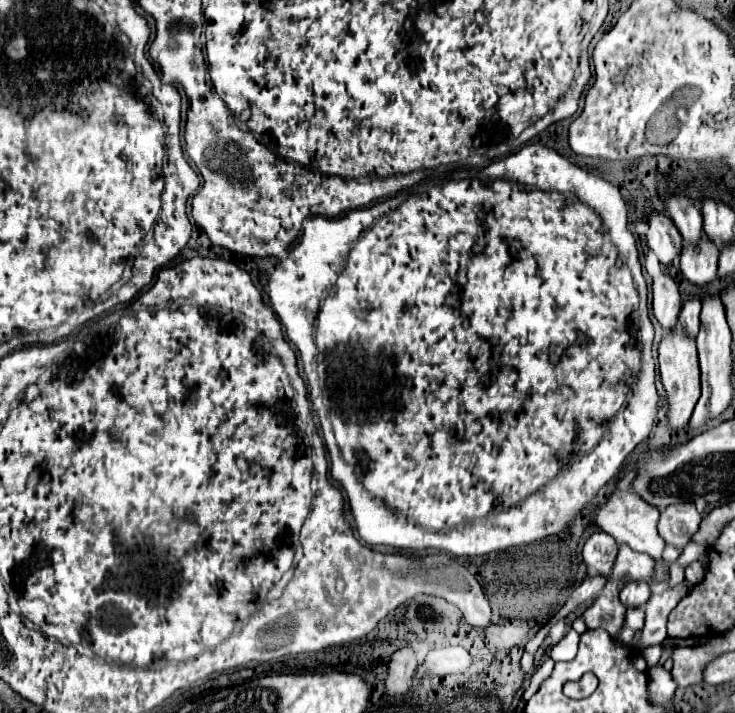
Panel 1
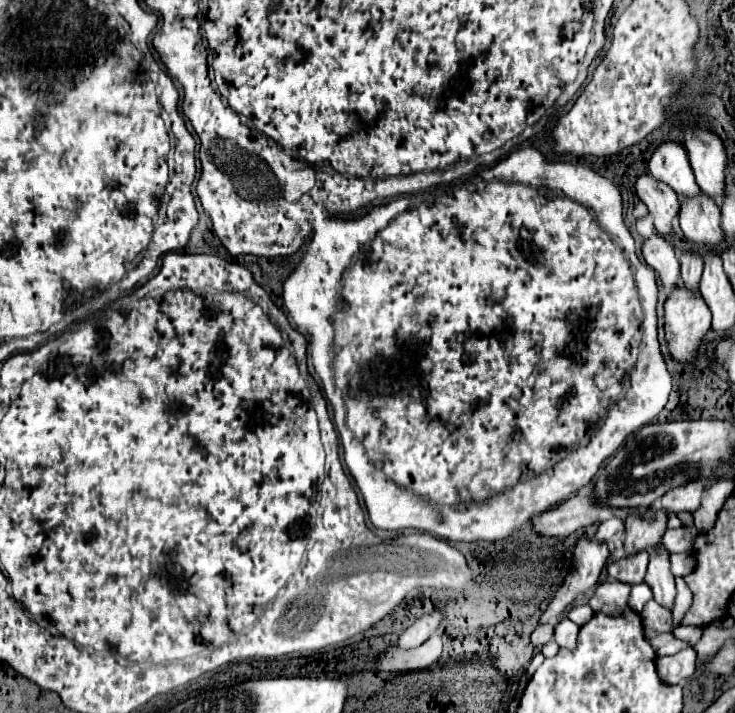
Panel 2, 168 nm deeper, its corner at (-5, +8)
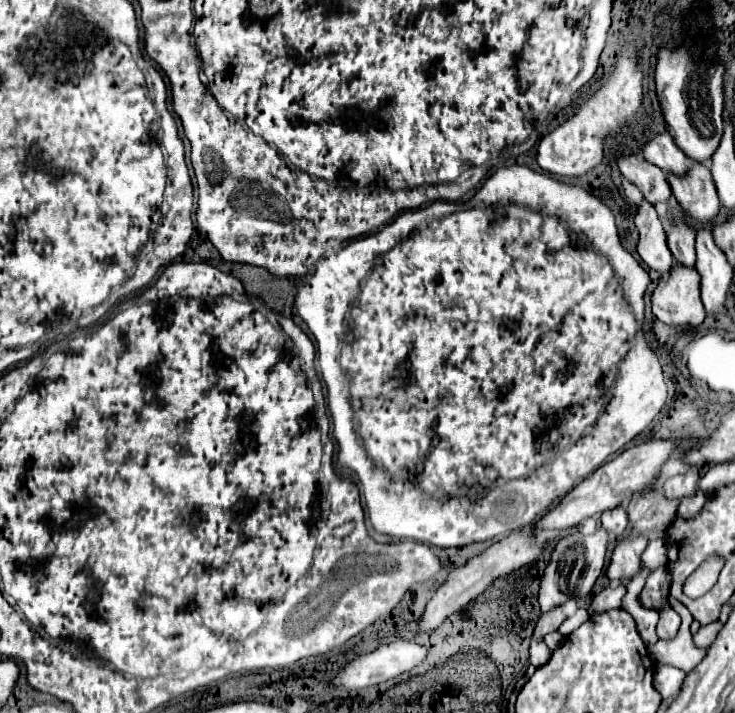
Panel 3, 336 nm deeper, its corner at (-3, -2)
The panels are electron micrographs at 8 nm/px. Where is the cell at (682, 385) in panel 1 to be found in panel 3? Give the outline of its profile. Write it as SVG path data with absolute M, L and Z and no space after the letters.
M673 266L667 278L661 278L651 294L653 314L669 326L699 326L705 320L705 308L699 296L699 272L687 266Z

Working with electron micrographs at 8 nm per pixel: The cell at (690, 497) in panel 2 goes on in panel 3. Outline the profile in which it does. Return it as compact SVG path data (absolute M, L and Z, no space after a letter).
M691 464L687 472L677 474L677 476L673 476L673 478L669 478L669 480L665 482L663 494L665 494L667 498L677 498L677 500L681 500L683 496L691 496L691 494L695 494L697 480L699 480L697 466Z

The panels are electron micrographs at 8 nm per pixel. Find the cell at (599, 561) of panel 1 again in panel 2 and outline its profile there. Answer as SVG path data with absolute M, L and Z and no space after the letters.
M609 518L609 520L599 524L595 540L603 542L603 544L609 544L609 546L617 546L619 544L619 536L623 536L623 520Z

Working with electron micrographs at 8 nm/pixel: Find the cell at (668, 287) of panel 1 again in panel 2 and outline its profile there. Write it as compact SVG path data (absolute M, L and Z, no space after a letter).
M653 234L643 244L643 258L649 266L653 266L667 292L679 286L679 260L669 240L665 240L659 234Z

